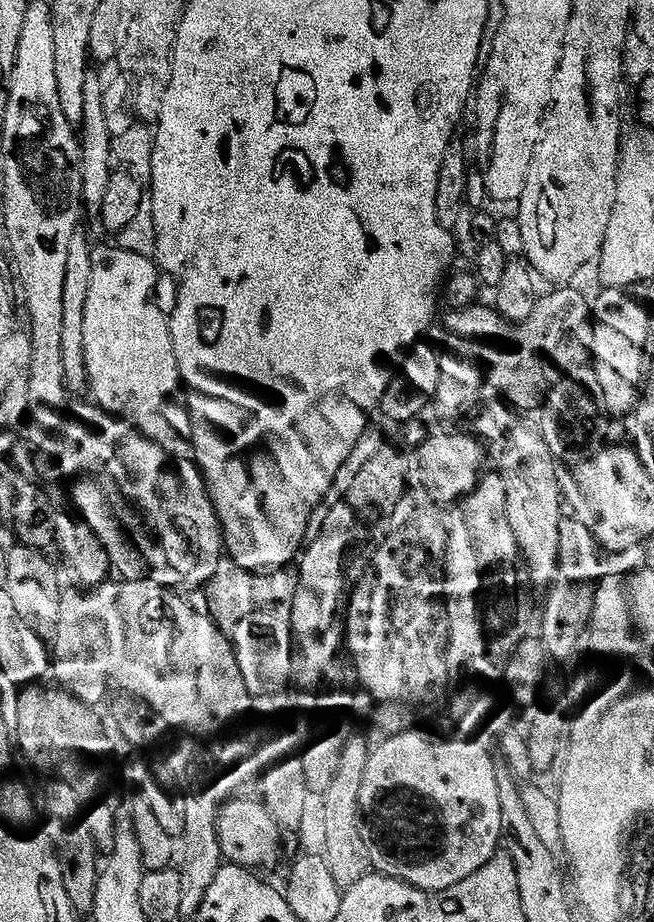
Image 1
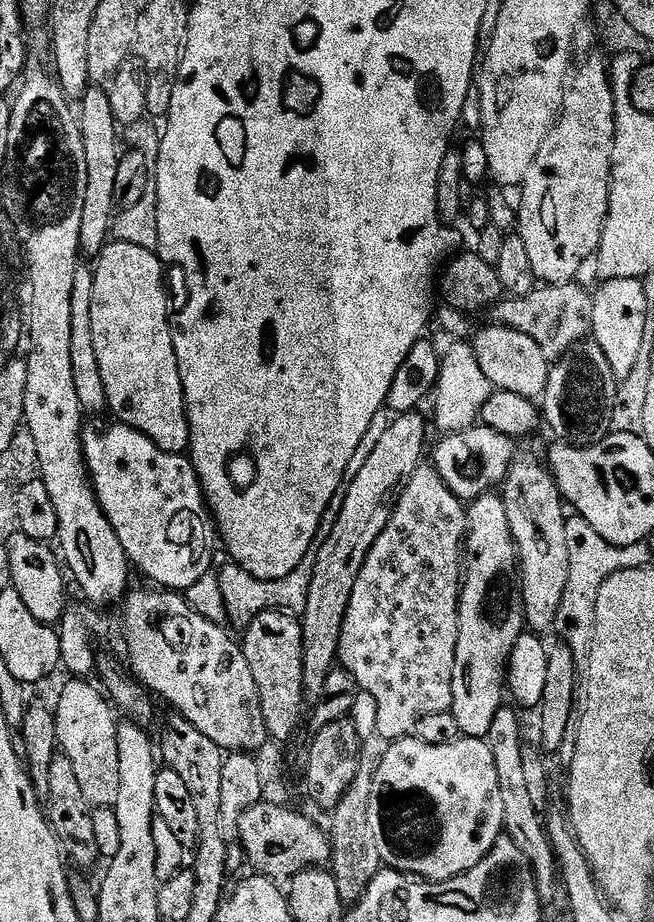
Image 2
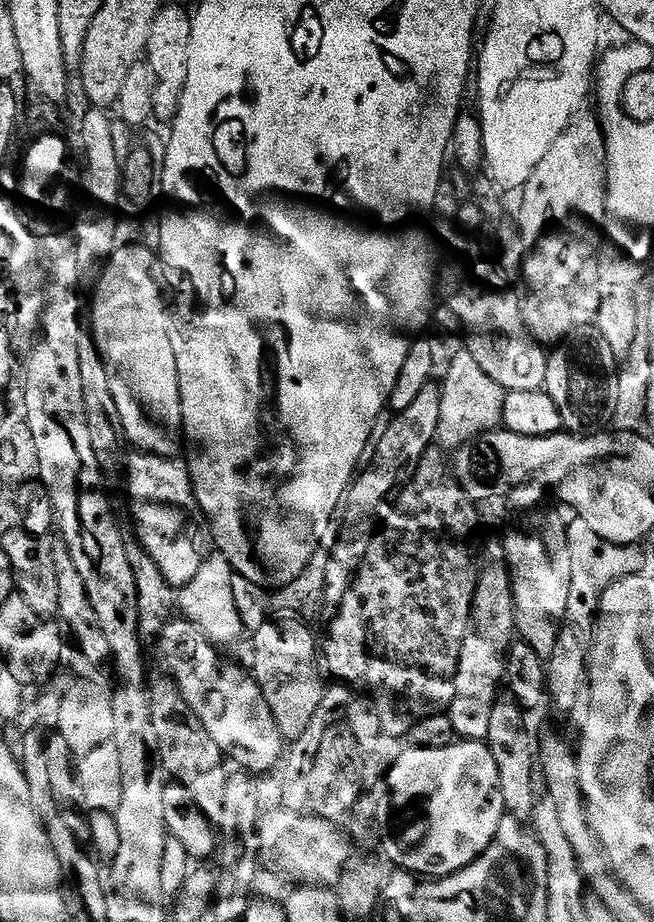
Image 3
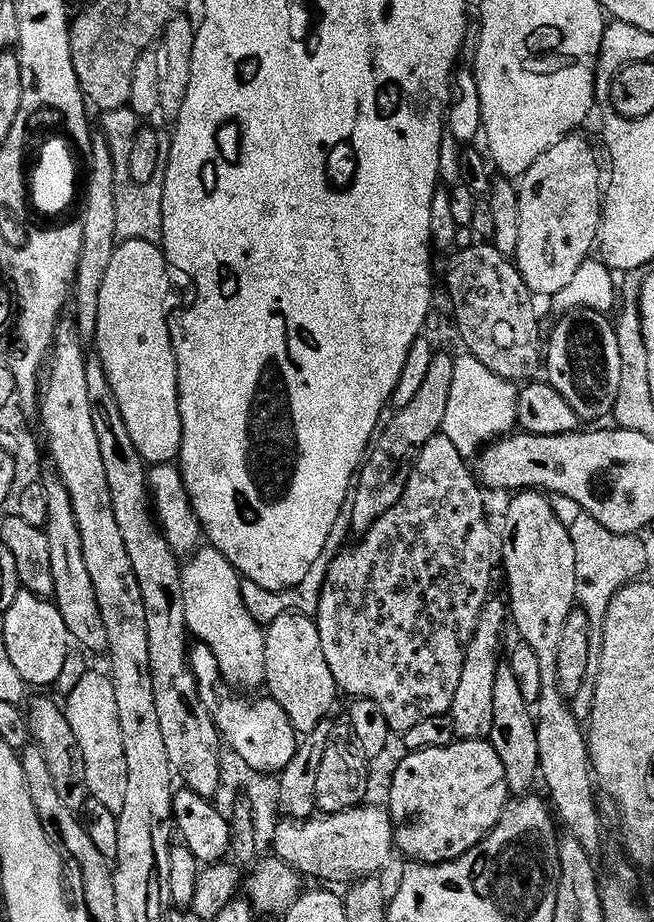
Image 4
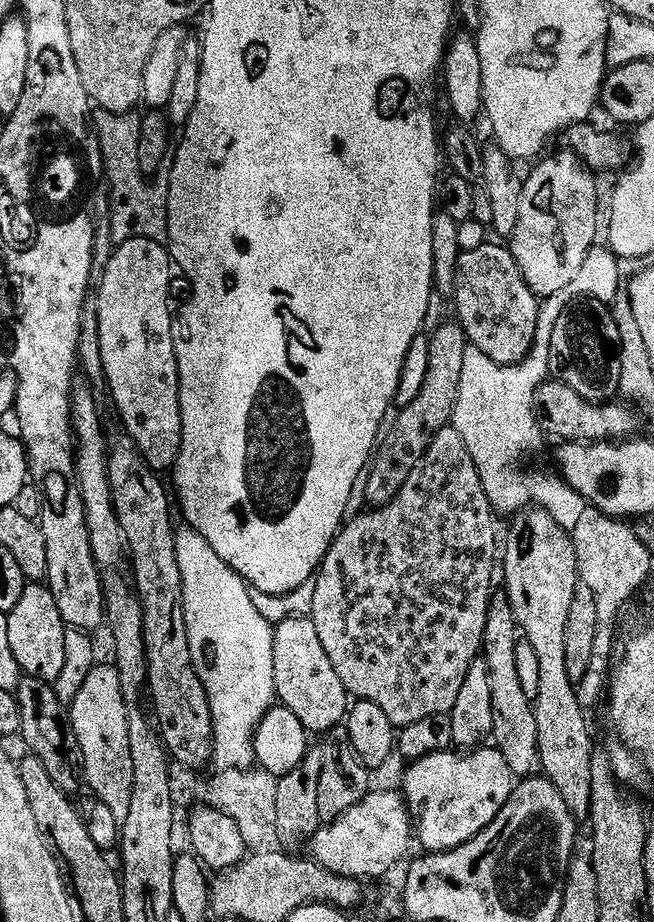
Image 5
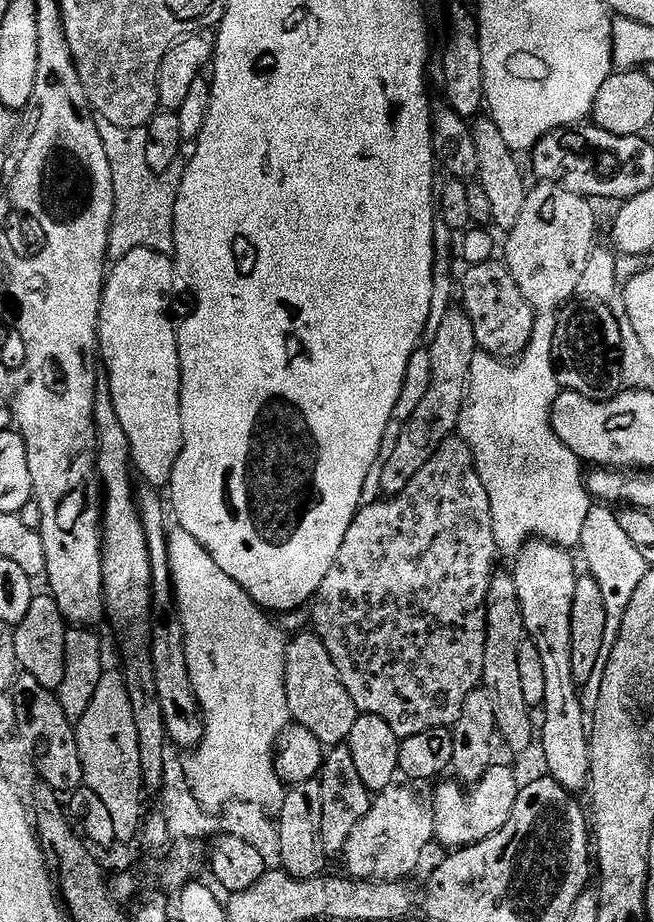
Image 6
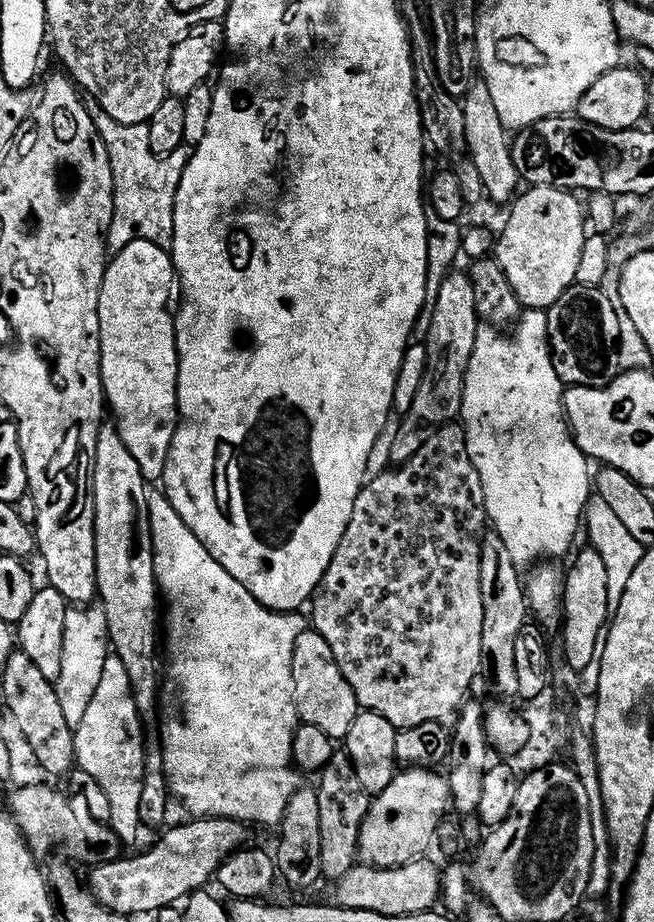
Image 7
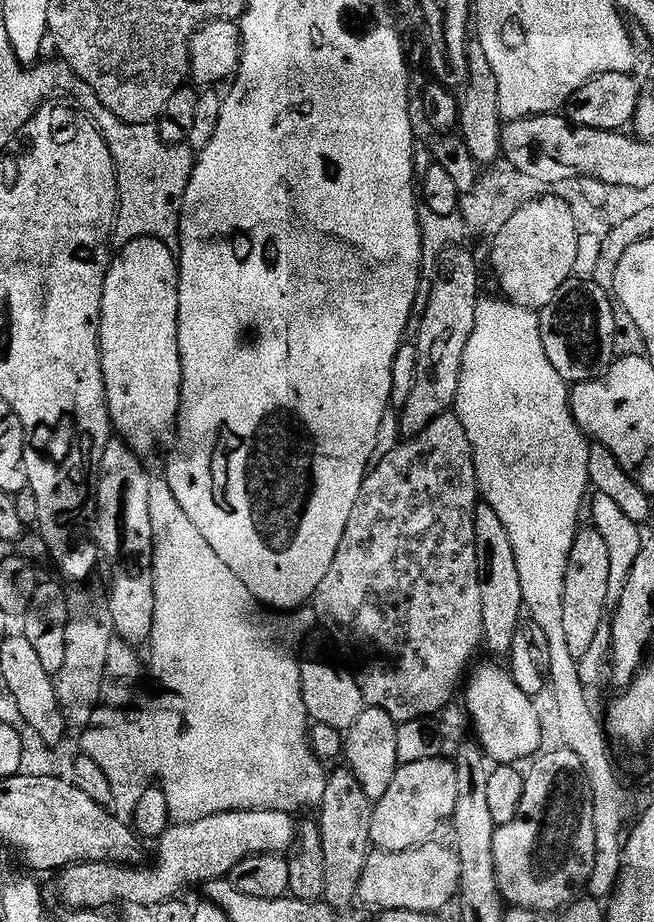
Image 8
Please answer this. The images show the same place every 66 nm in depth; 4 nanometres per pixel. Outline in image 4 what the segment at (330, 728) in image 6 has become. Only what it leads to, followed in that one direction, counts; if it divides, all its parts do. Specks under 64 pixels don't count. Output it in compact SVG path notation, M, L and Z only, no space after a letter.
M287 612L282 618L267 625L264 633L266 646L266 674L264 684L267 695L286 710L286 718L294 726L297 734L313 732L320 724L329 719L332 707L336 704L338 689L334 674L322 654L320 625L313 617Z

